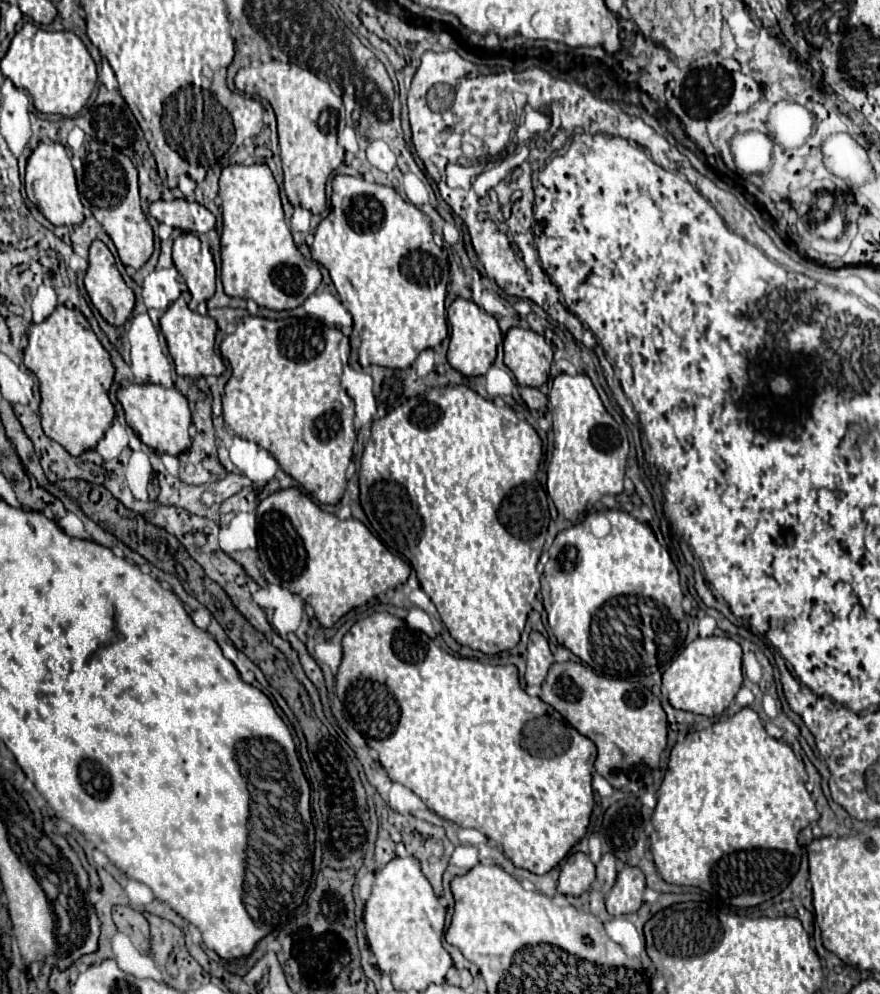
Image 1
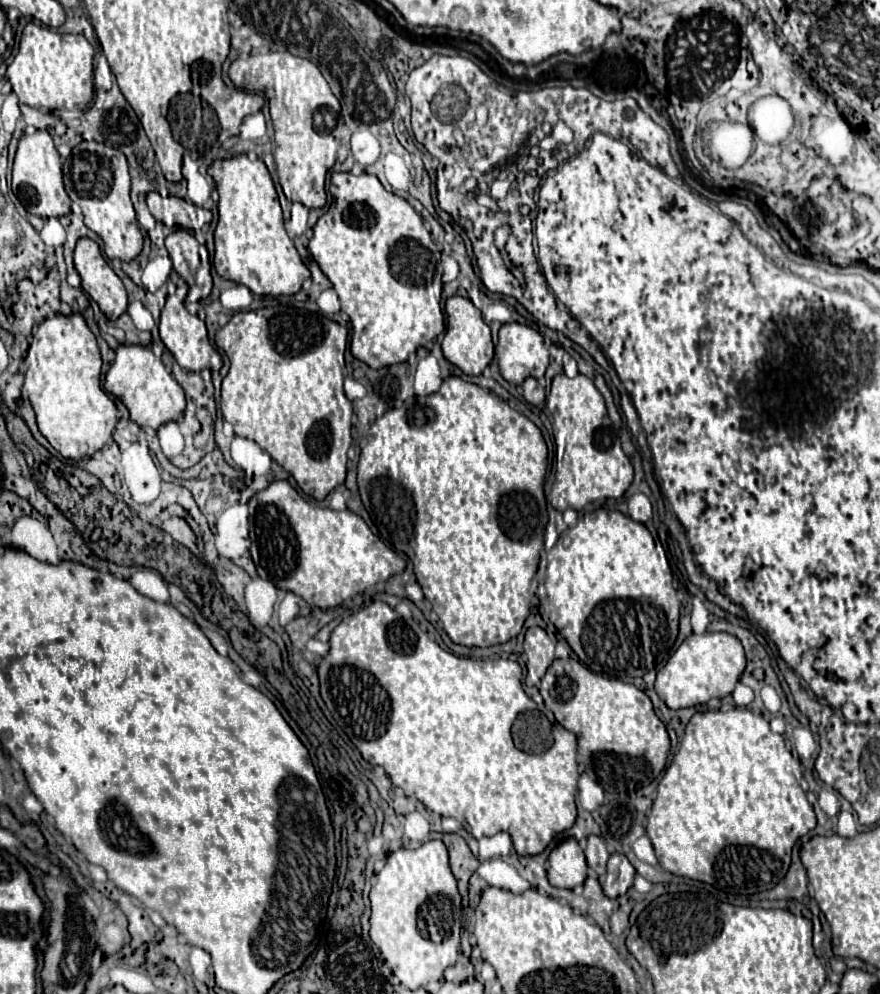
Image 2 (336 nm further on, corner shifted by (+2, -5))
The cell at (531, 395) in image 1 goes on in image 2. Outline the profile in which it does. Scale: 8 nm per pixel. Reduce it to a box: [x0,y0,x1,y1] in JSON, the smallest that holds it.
[523,377,545,405]

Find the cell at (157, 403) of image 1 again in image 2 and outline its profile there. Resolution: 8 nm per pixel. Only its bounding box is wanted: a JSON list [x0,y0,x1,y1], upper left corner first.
[105,345,185,429]

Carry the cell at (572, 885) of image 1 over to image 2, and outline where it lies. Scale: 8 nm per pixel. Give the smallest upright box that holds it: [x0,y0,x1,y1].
[547,837,587,889]

